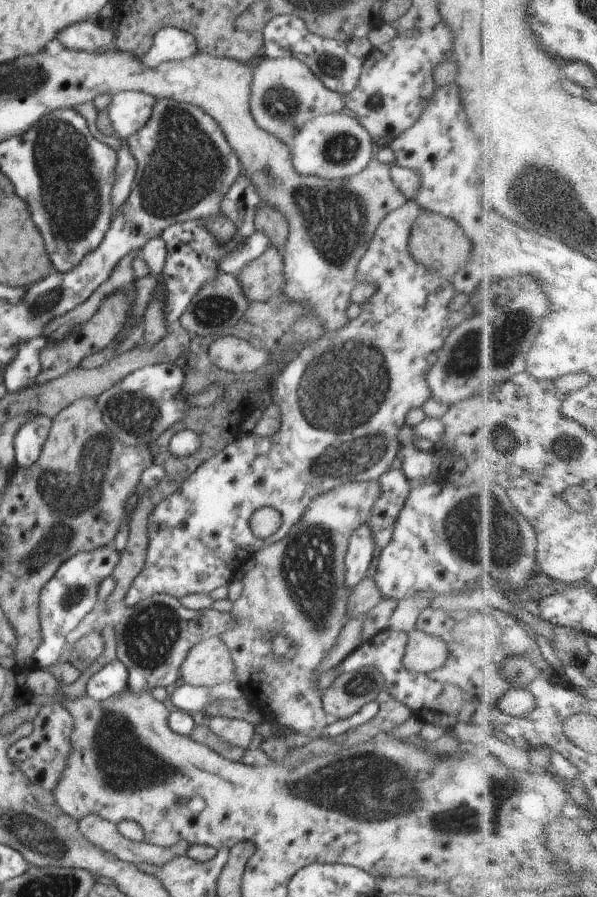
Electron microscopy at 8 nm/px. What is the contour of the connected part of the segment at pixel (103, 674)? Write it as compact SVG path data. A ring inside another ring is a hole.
M118 660L103 666L87 682L86 696L95 701L117 698L128 688L129 672L127 666Z

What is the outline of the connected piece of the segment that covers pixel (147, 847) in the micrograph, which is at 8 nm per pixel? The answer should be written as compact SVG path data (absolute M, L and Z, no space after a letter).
M96 813L83 816L77 822L82 836L92 844L115 854L125 863L137 866L165 865L165 862L171 858L186 855L189 847L187 842L177 842L171 847L161 847L146 841L138 842L127 839L116 824Z

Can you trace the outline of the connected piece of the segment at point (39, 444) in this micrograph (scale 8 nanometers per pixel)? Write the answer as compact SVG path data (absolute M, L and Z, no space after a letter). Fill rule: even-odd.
M40 415L29 419L14 435L15 462L20 470L30 469L39 460L40 449L43 448L53 419Z

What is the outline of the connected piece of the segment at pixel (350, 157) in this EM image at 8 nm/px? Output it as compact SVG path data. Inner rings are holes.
M347 111L318 115L305 122L291 140L290 147L291 162L294 162L292 166L298 173L329 181L357 175L375 155L375 143L371 134Z

